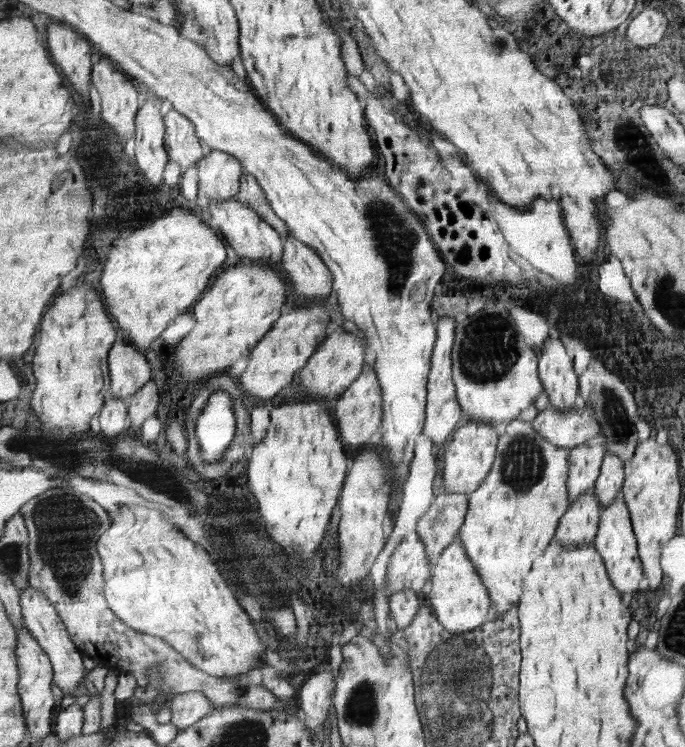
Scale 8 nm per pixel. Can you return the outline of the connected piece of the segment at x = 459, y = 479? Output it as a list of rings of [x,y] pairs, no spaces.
[[[464,421],[452,434],[444,454],[442,477],[445,492],[468,495],[475,492],[494,468],[500,437],[493,425],[485,424],[485,422]]]

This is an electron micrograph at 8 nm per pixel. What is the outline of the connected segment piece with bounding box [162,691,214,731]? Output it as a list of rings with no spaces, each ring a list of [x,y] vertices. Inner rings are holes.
[[[193,691],[163,697],[172,704],[172,722],[180,731],[197,724],[214,710],[212,700],[203,691]]]

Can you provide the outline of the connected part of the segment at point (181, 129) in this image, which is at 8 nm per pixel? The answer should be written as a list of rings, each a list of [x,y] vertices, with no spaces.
[[[172,107],[164,116],[166,124],[165,146],[171,162],[187,172],[193,164],[198,164],[204,157],[201,142],[196,133],[196,126],[187,116],[179,114]]]

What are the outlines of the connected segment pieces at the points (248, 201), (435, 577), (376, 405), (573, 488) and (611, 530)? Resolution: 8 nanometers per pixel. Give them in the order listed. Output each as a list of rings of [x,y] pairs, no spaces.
[[[244,173],[241,181],[241,188],[239,190],[239,195],[236,196],[247,205],[247,208],[256,210],[271,226],[275,227],[278,233],[281,233],[283,241],[290,234],[289,227],[287,223],[279,218],[279,215],[271,207],[267,194],[263,191],[263,187],[258,183],[256,176],[251,173]]]
[[[461,538],[453,541],[439,557],[438,563],[432,568],[431,584],[424,598],[439,618],[441,626],[452,633],[471,632],[483,627],[493,618],[490,590],[479,574],[476,564],[470,559]]]
[[[371,361],[366,363],[359,378],[337,398],[333,409],[342,441],[353,446],[372,442],[377,439],[383,428],[384,392],[374,365]]]
[[[580,444],[570,451],[570,502],[577,500],[589,489],[596,488],[597,479],[602,471],[602,464],[607,453],[603,444],[595,446]]]
[[[620,494],[612,505],[603,508],[598,535],[594,543],[603,555],[611,580],[621,591],[621,598],[623,598],[625,606],[629,606],[637,588],[646,578],[646,570],[644,569],[643,559],[640,557],[638,538],[635,534],[631,511],[623,494]]]

